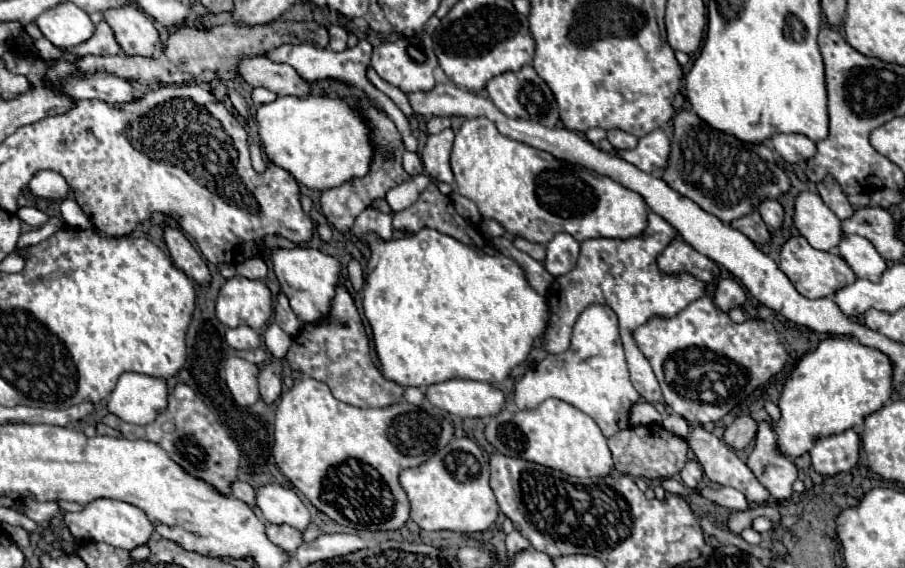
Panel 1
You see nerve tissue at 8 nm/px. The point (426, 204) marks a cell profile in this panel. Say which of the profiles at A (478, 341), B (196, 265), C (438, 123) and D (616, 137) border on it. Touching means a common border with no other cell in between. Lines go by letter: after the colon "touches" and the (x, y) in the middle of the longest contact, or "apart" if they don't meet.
A: touches (453, 237)
B: apart
C: apart
D: apart

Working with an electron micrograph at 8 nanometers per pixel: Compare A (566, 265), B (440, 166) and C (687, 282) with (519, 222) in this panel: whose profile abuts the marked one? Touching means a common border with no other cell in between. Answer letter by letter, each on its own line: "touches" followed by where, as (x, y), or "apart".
A: touches (564, 232)
B: touches (449, 160)
C: touches (619, 238)

